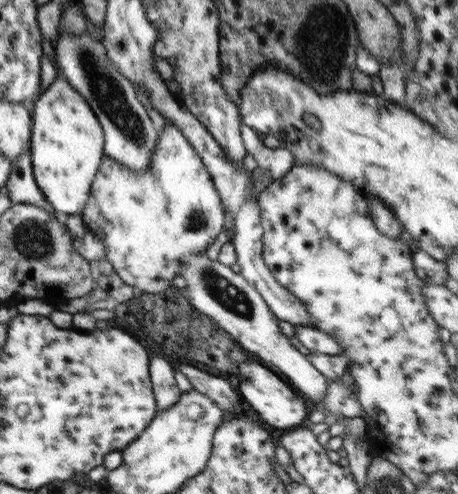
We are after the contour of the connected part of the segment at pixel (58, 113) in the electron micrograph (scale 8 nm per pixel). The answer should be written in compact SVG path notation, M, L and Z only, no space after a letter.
M57 77L32 107L28 150L34 180L54 211L66 216L83 213L96 173L106 157L104 143L104 131L88 102L64 77Z

